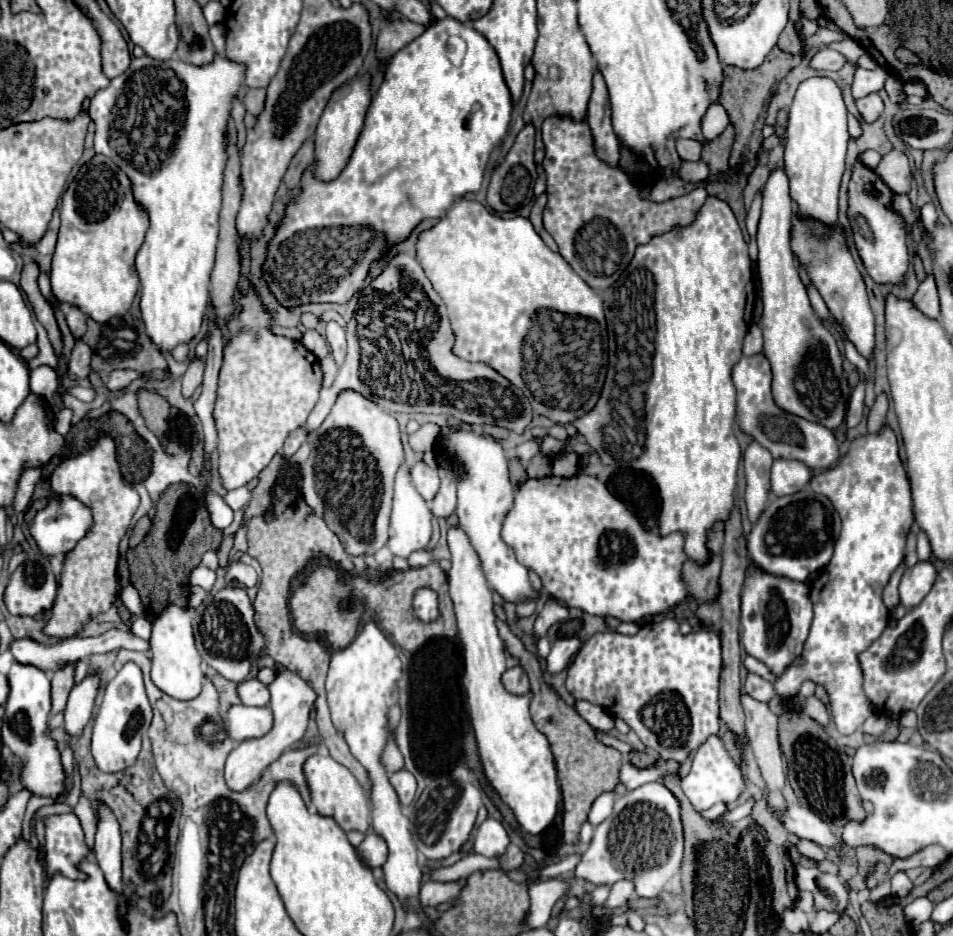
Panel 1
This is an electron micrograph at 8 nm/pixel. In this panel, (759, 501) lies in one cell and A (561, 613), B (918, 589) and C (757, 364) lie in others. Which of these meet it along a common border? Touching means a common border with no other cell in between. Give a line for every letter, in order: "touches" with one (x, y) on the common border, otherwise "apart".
A: apart
B: apart
C: touches (764, 447)

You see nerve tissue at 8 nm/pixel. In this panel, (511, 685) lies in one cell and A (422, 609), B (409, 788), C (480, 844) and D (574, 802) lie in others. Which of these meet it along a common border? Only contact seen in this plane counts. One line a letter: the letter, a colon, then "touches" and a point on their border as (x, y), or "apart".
A: apart
B: apart
C: apart
D: touches (526, 673)

